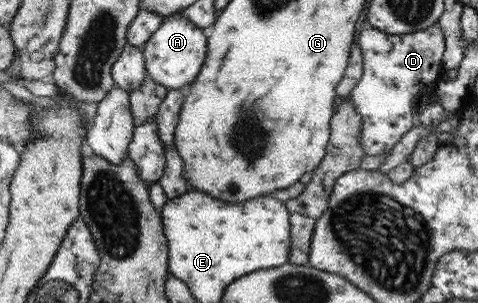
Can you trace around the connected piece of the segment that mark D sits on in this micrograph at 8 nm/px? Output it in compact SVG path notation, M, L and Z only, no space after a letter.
M436 22L424 30L396 35L382 29L368 28L360 32L357 46L363 49L363 72L350 100L362 116L360 146L368 156L390 152L396 143L411 130L414 110L422 98L422 90L434 86L442 70L444 34Z

